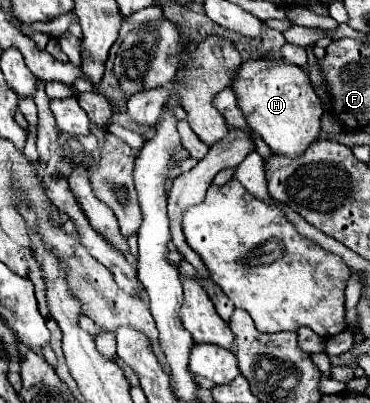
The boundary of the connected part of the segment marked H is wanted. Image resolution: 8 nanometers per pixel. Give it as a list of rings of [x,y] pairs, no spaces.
[[[272,59],[246,61],[240,65],[232,89],[240,99],[248,127],[264,139],[272,153],[296,159],[318,139],[320,115],[324,111],[304,69]]]

